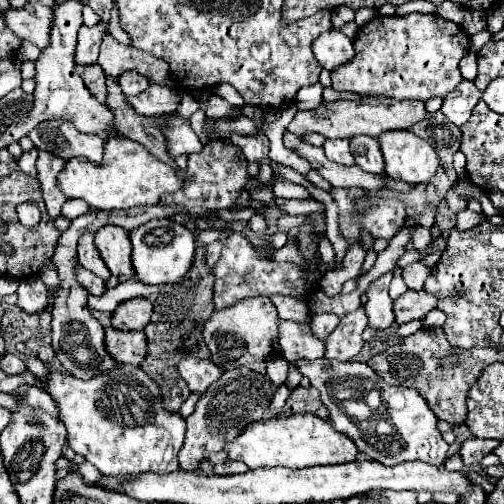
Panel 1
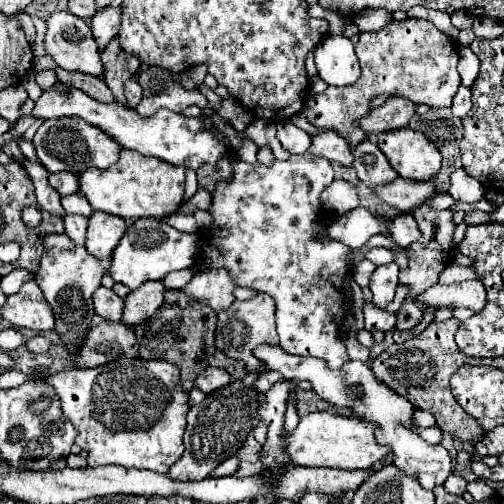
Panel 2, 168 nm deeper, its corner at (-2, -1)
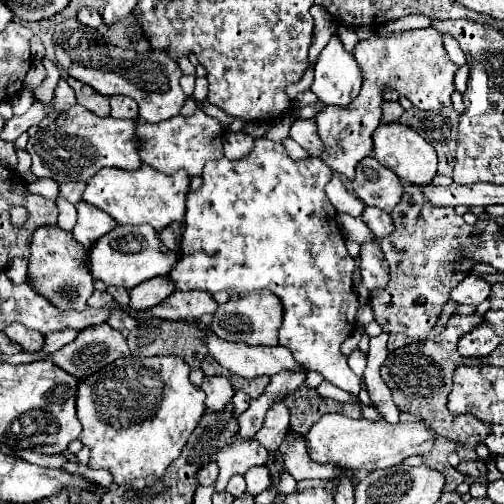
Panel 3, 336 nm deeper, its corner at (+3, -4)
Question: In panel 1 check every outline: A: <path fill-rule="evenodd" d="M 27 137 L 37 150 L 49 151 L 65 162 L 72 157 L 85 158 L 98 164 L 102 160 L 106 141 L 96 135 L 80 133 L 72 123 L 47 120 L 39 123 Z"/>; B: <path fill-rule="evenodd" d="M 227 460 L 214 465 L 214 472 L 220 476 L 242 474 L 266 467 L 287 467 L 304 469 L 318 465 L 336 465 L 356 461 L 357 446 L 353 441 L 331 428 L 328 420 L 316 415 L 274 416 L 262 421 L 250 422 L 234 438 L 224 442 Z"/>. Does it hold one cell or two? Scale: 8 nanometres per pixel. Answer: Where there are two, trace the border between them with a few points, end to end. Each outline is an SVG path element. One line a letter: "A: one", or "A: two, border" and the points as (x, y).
A: one
B: two, border (227, 460), (239, 460), (250, 469)

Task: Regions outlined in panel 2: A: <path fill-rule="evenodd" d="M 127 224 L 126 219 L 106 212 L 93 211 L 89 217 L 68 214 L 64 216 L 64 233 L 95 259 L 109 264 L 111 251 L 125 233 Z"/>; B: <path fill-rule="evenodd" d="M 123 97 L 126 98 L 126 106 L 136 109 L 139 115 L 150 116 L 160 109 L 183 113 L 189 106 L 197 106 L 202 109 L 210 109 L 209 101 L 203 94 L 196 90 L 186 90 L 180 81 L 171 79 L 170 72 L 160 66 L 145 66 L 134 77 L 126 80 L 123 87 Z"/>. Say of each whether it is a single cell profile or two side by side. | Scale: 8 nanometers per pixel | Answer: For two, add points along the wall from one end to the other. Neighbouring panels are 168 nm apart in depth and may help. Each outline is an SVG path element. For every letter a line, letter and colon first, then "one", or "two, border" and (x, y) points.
A: two, border (88, 217), (85, 232), (84, 246)
B: two, border (135, 76), (142, 92), (141, 99), (136, 108)

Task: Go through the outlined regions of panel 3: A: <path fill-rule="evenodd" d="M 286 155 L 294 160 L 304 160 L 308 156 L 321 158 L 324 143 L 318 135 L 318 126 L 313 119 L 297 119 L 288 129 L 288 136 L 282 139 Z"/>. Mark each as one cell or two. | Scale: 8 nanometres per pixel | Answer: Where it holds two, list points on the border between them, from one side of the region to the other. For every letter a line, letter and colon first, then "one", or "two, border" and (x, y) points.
A: two, border (288, 136), (297, 142), (309, 155)

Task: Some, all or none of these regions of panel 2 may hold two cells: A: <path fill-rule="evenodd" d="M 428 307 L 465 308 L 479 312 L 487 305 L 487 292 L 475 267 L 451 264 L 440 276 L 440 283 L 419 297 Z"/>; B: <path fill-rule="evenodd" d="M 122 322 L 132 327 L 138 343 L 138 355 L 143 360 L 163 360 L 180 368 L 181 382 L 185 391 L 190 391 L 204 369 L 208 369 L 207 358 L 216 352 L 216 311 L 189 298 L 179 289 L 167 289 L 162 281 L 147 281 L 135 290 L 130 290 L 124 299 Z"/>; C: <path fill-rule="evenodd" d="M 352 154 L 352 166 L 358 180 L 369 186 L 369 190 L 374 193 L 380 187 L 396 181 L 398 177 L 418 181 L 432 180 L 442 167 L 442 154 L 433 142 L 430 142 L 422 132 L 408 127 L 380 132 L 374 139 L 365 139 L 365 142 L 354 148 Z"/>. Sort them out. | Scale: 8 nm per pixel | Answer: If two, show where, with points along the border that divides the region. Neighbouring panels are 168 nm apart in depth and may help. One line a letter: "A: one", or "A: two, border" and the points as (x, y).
A: two, border (479, 279), (466, 279), (448, 284), (440, 283)
B: two, border (166, 290), (157, 309), (148, 318), (137, 322), (132, 327)
C: two, border (374, 138), (378, 149), (386, 157), (386, 160), (398, 176)

